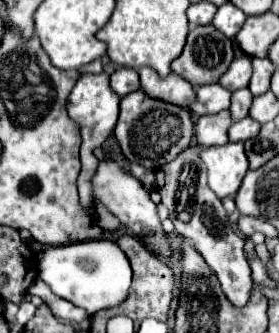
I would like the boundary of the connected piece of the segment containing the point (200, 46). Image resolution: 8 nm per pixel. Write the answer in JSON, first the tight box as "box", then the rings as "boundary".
{"box":[171,25,233,87],"boundary":[[[213,25],[195,27],[187,35],[183,53],[171,63],[171,71],[181,75],[193,87],[219,83],[219,77],[233,61],[233,43]]]}

